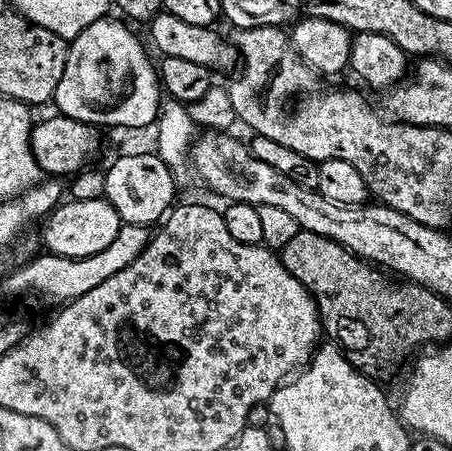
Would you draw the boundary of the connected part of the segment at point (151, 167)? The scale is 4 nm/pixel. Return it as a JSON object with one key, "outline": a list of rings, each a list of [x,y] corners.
{"outline":[[[152,153],[131,157],[119,155],[116,160],[111,168],[105,169],[106,191],[104,198],[116,210],[116,214],[122,219],[123,224],[157,225],[175,203],[176,181],[168,165],[157,154]]]}

